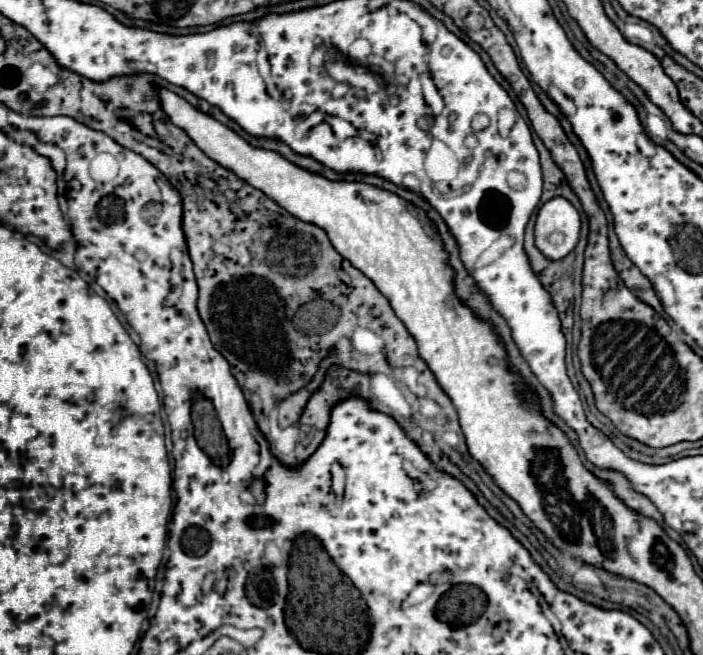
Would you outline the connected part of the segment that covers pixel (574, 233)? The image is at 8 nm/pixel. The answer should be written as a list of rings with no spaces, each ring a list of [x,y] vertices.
[[[553,197],[537,213],[535,245],[545,257],[561,259],[577,245],[579,229],[579,211],[565,197]]]

